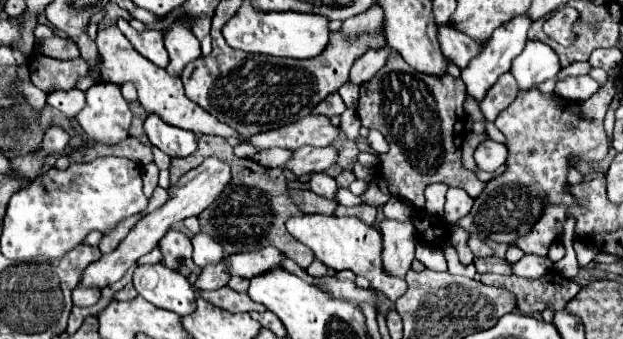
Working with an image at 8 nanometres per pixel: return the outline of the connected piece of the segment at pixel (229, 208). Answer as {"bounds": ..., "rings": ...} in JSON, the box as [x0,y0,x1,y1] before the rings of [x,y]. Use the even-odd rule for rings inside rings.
{"bounds":[170,134,314,268],"rings":[[[202,134],[198,136],[198,148],[192,156],[184,158],[172,158],[170,162],[170,186],[174,186],[182,174],[186,174],[190,168],[196,168],[202,164],[202,160],[216,156],[230,164],[232,168],[232,180],[220,194],[220,198],[210,204],[200,216],[200,230],[208,236],[212,236],[226,254],[236,254],[236,252],[252,252],[264,248],[264,246],[274,246],[288,258],[292,258],[300,268],[306,268],[312,260],[314,254],[310,252],[308,246],[300,244],[294,240],[288,230],[284,228],[284,222],[288,216],[298,214],[300,210],[294,206],[294,202],[288,198],[286,192],[286,178],[280,168],[264,168],[254,160],[242,160],[232,154],[230,144],[222,136],[212,136],[212,134]]]}

